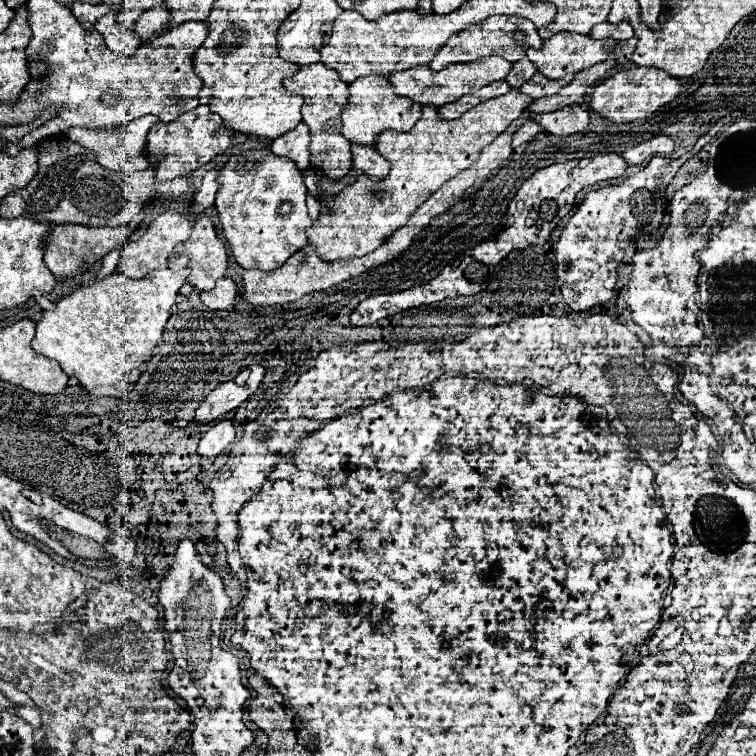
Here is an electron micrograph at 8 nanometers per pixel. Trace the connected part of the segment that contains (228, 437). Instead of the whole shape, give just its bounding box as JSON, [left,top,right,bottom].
[197,420,235,456]

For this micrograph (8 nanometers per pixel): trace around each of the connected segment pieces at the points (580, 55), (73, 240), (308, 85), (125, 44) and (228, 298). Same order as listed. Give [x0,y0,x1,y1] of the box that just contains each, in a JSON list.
[[527,32,617,80],[45,224,135,278],[283,62,351,178],[95,12,141,56],[201,278,237,310]]

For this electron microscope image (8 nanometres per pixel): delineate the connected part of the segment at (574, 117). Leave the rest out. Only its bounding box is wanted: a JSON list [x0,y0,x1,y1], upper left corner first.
[531,106,589,136]

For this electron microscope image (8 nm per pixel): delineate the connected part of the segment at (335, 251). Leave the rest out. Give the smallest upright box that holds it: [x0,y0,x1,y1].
[307,90,529,260]

